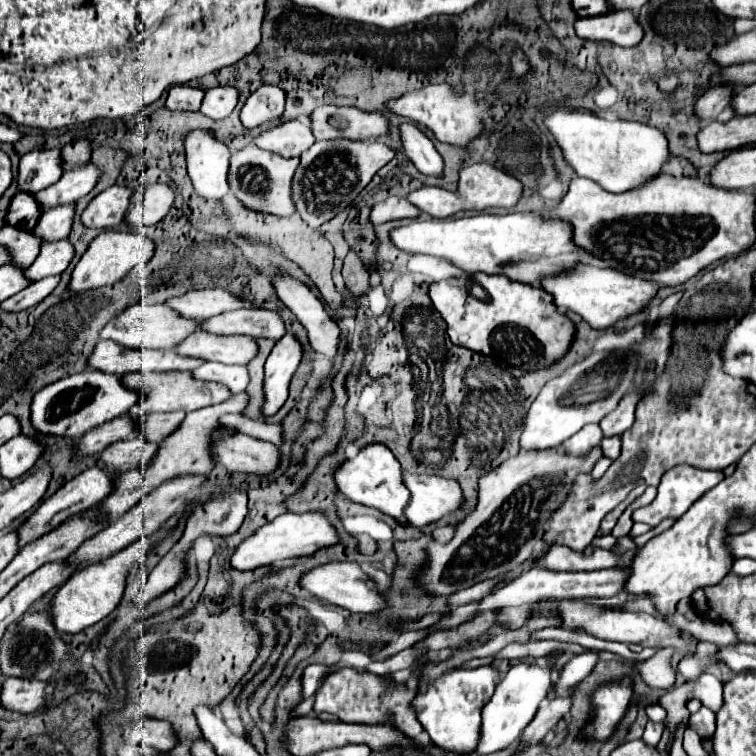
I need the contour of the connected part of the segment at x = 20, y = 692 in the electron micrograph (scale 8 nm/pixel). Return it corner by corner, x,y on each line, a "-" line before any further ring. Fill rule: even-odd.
7,677
1,689
1,705
9,711
35,713
45,703
45,695
43,695
45,687
47,683
41,683
41,681

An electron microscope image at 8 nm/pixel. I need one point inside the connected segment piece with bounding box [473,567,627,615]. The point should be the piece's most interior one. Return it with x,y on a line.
534,583

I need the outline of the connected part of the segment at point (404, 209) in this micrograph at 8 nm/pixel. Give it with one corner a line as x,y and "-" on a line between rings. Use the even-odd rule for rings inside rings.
387,197
385,201
381,203
375,203
371,207
371,223
373,225
379,225
379,223
385,223
385,221
393,221
393,219
415,219
419,217
419,209
415,205
411,205
407,199
403,197

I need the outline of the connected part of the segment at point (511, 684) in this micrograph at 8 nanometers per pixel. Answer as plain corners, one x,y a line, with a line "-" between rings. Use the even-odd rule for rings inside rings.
535,659
535,661
523,661
509,669
509,673
503,677
503,681
497,685
491,701
483,707
483,721
481,721
481,737
477,743
479,755
497,753
501,749
507,749
517,741
521,731
529,725
529,721
535,717
541,701
547,695
547,689
551,685
551,659

